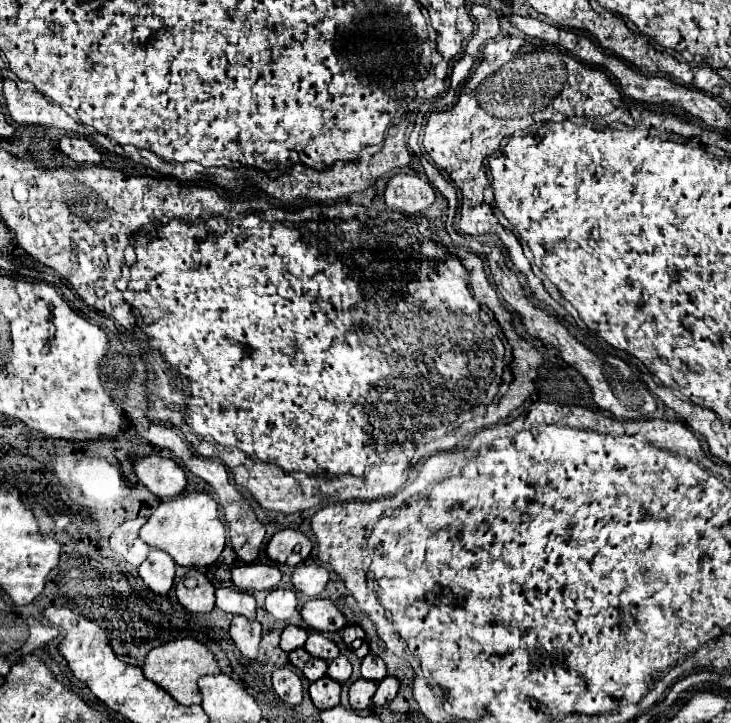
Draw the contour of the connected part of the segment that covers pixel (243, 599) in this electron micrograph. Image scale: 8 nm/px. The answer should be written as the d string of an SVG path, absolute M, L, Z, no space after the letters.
M218 588L216 590L216 606L230 614L242 614L250 620L256 618L256 600L252 594L236 590L236 588Z

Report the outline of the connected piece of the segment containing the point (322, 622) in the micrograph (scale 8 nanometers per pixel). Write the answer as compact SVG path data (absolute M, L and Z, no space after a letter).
M308 600L302 606L302 618L310 628L320 632L338 632L346 626L344 614L330 600Z

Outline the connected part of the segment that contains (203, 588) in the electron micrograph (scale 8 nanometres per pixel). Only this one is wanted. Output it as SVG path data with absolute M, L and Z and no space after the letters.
M188 570L178 586L176 596L184 608L192 608L190 612L212 612L214 608L214 584L200 570Z

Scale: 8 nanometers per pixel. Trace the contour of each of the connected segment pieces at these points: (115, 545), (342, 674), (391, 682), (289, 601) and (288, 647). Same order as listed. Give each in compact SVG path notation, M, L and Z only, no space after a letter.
M146 518L126 520L110 536L110 548L114 552L118 552L132 566L140 566L150 552L150 546L146 542L142 542L138 536L138 530L144 526L144 522L146 522Z
M338 656L336 660L332 660L328 664L328 676L332 676L332 680L338 680L338 682L346 682L352 674L352 664L346 656Z
M386 676L384 680L380 680L378 690L374 694L374 704L376 706L388 704L398 694L398 688L400 688L400 680L396 676Z
M276 588L266 596L266 612L270 612L276 620L286 622L298 608L296 592L290 588Z
M286 626L282 632L282 640L280 640L280 648L284 652L292 652L296 648L302 648L304 642L308 638L308 632L304 628L298 626Z

